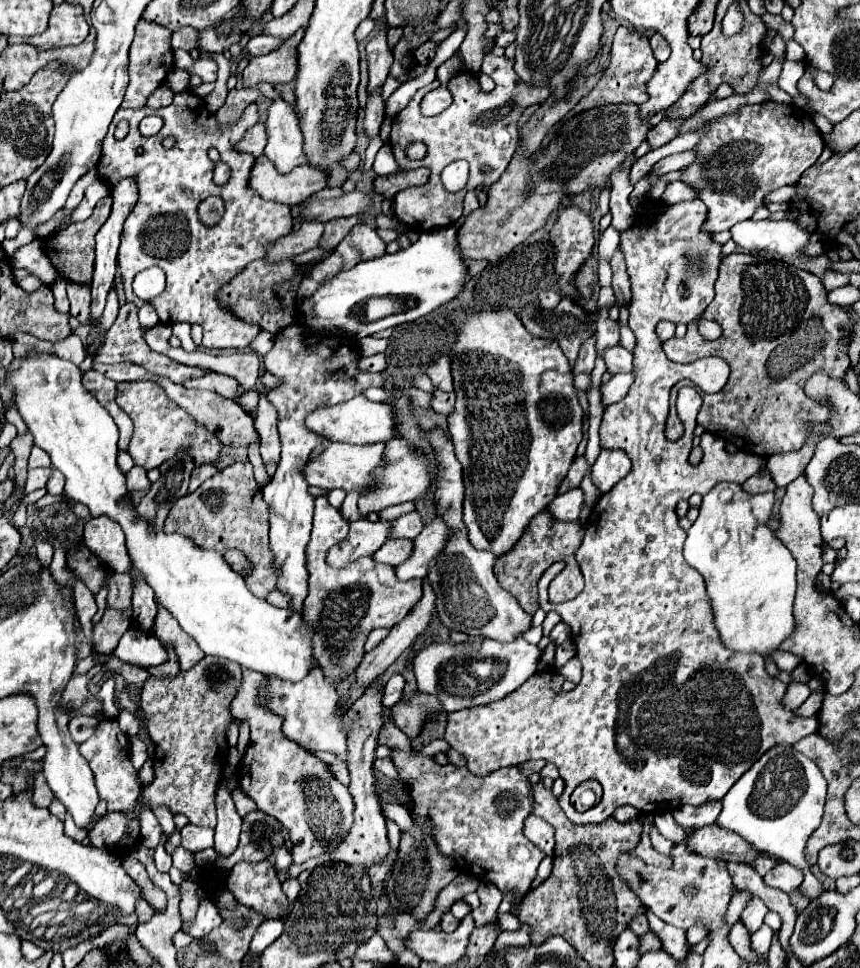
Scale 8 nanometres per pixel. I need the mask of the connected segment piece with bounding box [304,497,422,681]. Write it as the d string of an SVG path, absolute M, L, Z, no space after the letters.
M316 497L314 527L308 543L308 573L310 593L304 601L304 617L312 623L312 647L320 669L328 681L348 679L364 657L364 643L372 629L394 627L400 623L412 607L422 599L422 581L398 581L390 565L374 563L372 557L356 559L344 569L334 569L326 563L326 551L334 543L342 541L348 531L348 523L338 515L326 497Z

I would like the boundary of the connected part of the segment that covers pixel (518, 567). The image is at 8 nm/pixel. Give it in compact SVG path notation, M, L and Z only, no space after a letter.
M546 511L538 513L528 523L526 531L522 533L522 539L518 539L518 543L508 553L496 557L494 575L496 575L498 583L510 595L516 597L516 601L528 615L534 615L538 611L538 581L540 581L542 573L556 561L564 561L566 565L578 565L574 559L574 553L582 543L582 535L584 535L584 523L580 523L580 521L562 523L562 521L556 521Z

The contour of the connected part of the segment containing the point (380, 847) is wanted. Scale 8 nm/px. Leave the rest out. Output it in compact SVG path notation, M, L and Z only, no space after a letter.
M378 683L370 685L364 691L364 695L348 709L348 713L344 717L346 717L344 719L344 729L346 729L346 737L348 737L346 765L348 765L348 771L350 771L348 791L354 799L354 825L350 829L350 835L336 847L336 851L309 859L302 865L292 863L288 867L288 871L278 871L276 869L276 875L278 875L280 883L284 883L286 879L292 879L292 877L298 877L304 869L314 869L326 863L346 863L346 865L360 865L360 867L368 869L370 865L380 863L390 851L388 835L386 835L386 821L380 815L380 803L378 803L378 797L374 793L376 777L374 777L374 771L372 771L372 763L374 763L374 757L376 757L374 749L378 745L378 731L382 727L382 687Z

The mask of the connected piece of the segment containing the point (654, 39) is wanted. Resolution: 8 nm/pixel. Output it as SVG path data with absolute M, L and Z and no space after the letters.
M654 33L654 35L650 37L650 45L652 45L654 57L656 57L660 63L662 63L662 61L666 61L666 59L670 57L670 45L668 45L668 41L666 41L662 35Z

